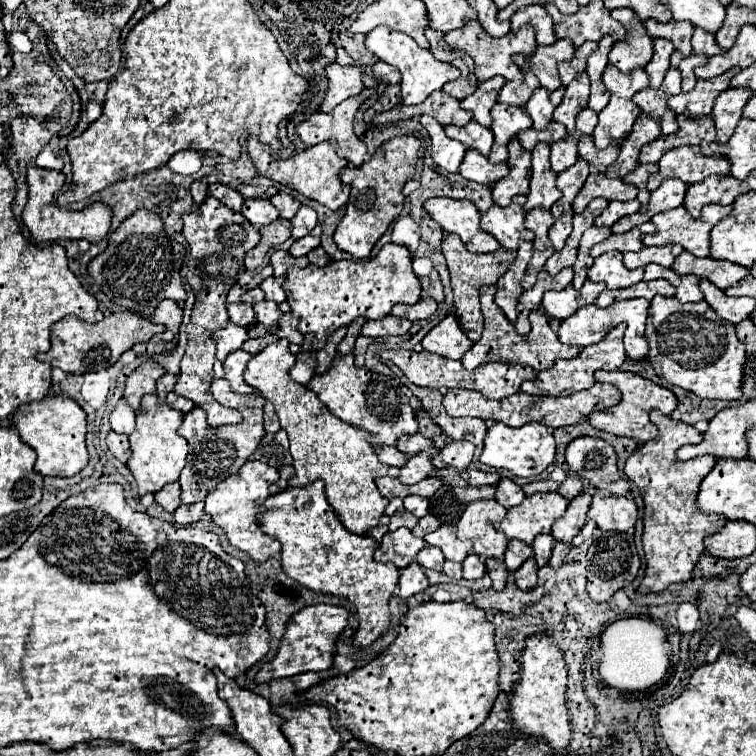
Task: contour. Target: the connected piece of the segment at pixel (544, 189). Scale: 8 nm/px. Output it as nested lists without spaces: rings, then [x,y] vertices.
[[[539,143],[533,149],[533,165],[531,165],[531,191],[527,195],[527,203],[523,211],[529,213],[535,207],[551,209],[551,205],[561,197],[561,191],[555,187],[555,173],[549,169],[549,145]]]

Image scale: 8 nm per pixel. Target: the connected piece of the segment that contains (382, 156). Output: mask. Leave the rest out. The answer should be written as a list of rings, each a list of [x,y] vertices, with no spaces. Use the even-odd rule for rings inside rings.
[[[401,135],[385,141],[375,155],[361,167],[345,167],[341,171],[341,181],[351,187],[351,197],[347,201],[347,211],[335,229],[335,243],[341,251],[353,255],[355,259],[367,259],[377,239],[387,231],[387,227],[403,211],[405,195],[403,185],[413,179],[415,165],[419,157],[419,139],[413,135]]]

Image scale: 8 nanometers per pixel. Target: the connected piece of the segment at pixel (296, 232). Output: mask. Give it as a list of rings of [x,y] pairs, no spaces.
[[[303,205],[303,207],[297,211],[297,215],[291,219],[291,223],[293,223],[291,237],[293,237],[293,239],[299,239],[299,237],[303,237],[305,233],[311,233],[311,229],[317,225],[317,213],[315,213],[315,209]]]

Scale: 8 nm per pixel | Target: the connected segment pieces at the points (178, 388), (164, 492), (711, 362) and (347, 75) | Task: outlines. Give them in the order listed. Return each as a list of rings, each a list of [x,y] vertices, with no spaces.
[[[207,197],[195,213],[183,217],[181,235],[187,239],[191,247],[189,271],[193,271],[191,289],[195,291],[197,301],[191,313],[191,321],[187,325],[189,343],[187,343],[185,357],[181,359],[181,373],[175,383],[175,393],[201,407],[207,413],[207,423],[211,427],[239,423],[241,413],[231,407],[221,407],[221,403],[217,403],[209,391],[213,381],[213,361],[215,361],[215,339],[211,337],[211,333],[215,333],[217,329],[229,323],[227,303],[225,303],[227,291],[237,283],[237,275],[243,269],[243,255],[259,243],[261,235],[253,225],[249,225],[249,221],[245,221],[241,213],[229,211],[213,197]]]
[[[169,483],[155,493],[155,503],[159,503],[165,511],[173,513],[181,505],[179,497],[181,497],[181,487],[177,483]]]
[[[655,295],[649,307],[645,337],[649,341],[647,359],[653,365],[655,373],[667,383],[687,389],[705,399],[739,399],[743,383],[743,365],[745,365],[745,345],[735,335],[735,325],[723,321],[705,301],[701,303],[679,303],[675,297]]]
[[[331,63],[329,67],[325,67],[325,75],[329,79],[329,93],[319,105],[319,111],[331,111],[335,105],[345,101],[347,97],[359,95],[363,91],[361,71],[353,65],[341,67],[337,63]]]

